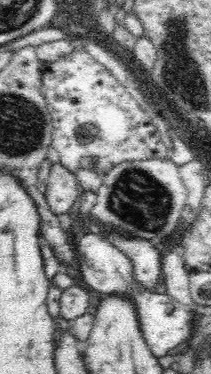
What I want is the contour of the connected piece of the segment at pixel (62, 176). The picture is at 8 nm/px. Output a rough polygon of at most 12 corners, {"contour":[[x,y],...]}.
{"contour":[[52,164],[45,183],[51,213],[67,214],[85,192],[73,171]]}

